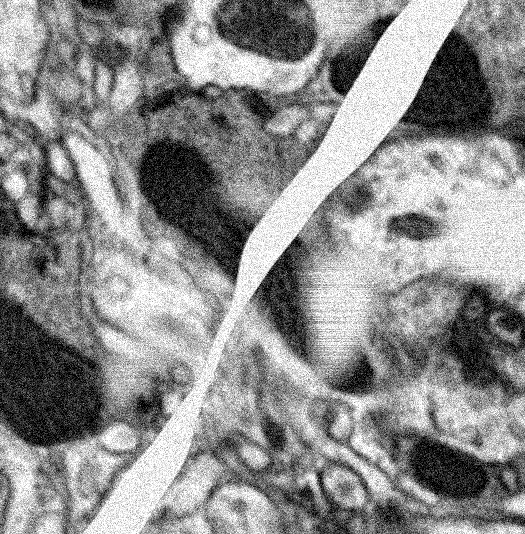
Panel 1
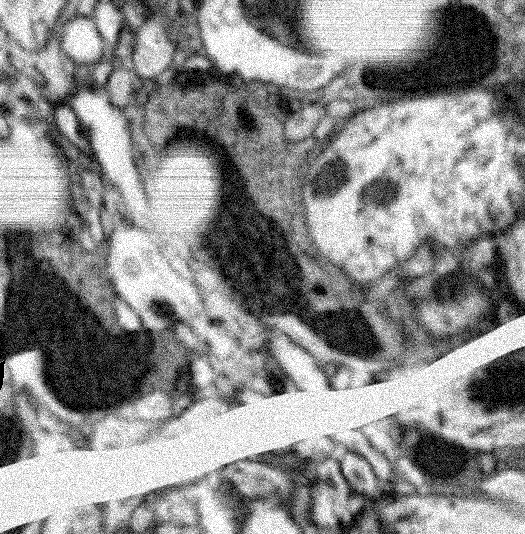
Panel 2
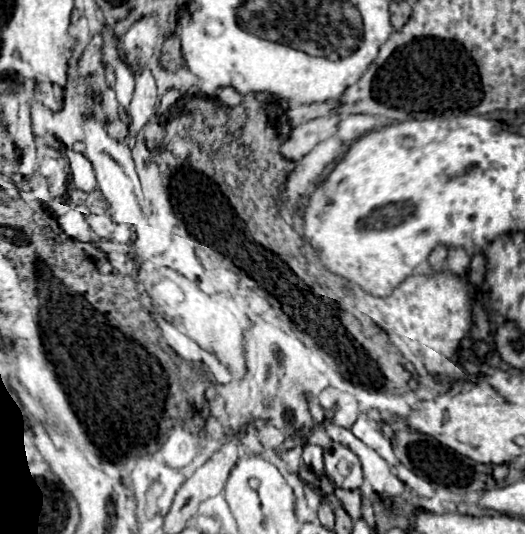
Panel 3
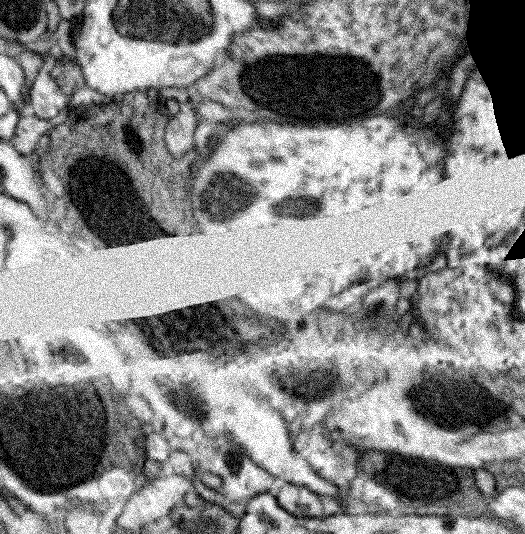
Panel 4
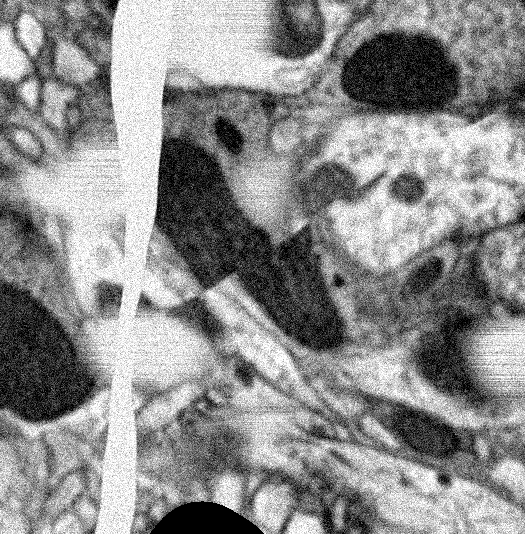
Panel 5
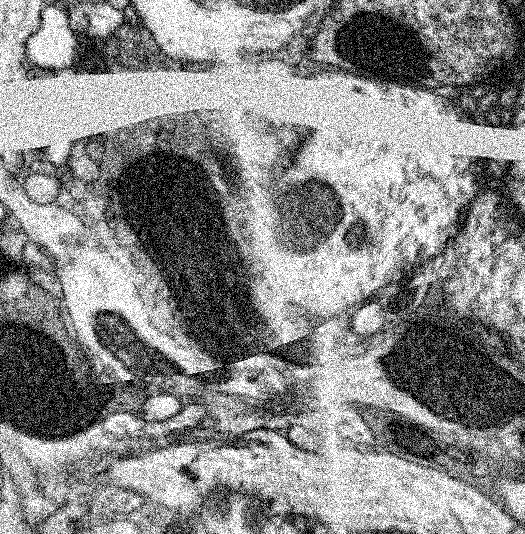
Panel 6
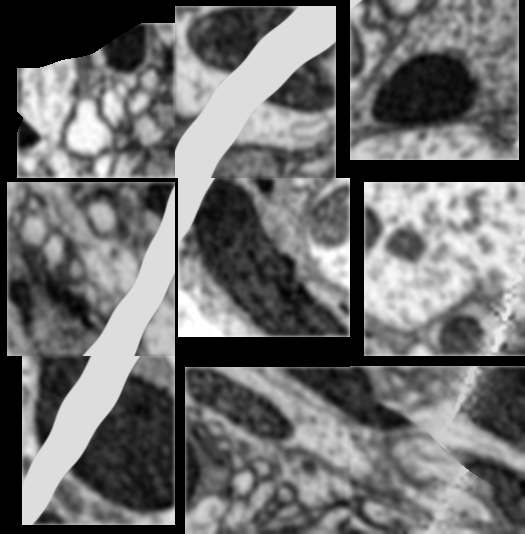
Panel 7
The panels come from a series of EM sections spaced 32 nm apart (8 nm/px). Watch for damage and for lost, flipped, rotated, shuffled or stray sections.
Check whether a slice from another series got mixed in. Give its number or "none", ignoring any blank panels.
none

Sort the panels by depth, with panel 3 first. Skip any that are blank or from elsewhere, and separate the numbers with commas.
3, 1, 2, 4, 5, 7, 6

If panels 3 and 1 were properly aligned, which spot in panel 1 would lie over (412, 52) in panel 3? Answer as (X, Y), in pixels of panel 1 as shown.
(365, 40)

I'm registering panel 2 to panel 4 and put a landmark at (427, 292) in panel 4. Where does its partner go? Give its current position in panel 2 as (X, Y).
(508, 259)

